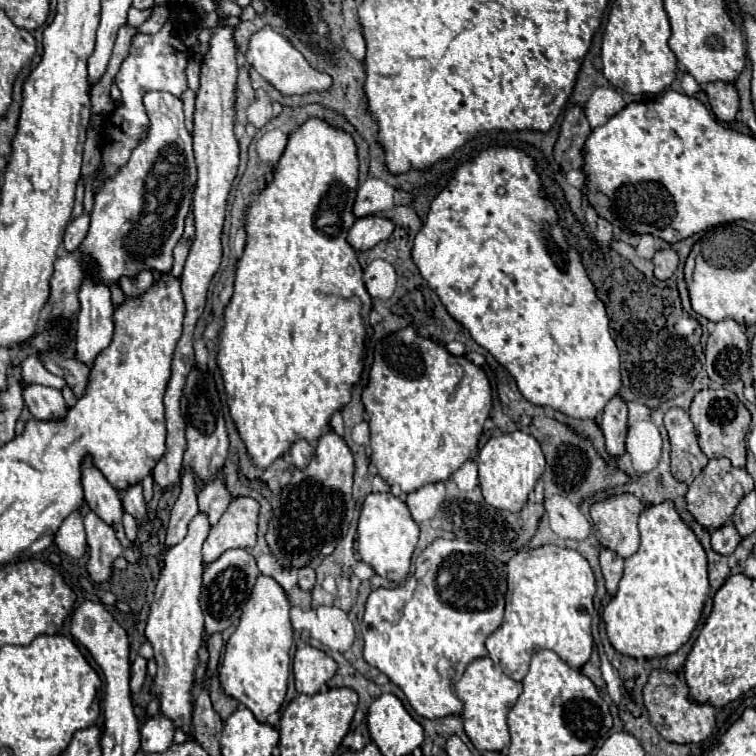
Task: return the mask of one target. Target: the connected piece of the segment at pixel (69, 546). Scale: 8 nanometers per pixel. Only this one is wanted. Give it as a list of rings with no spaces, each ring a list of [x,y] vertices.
[[[79,511],[71,513],[55,533],[55,545],[69,557],[81,559],[87,551],[85,541],[85,529],[83,529],[83,517]]]

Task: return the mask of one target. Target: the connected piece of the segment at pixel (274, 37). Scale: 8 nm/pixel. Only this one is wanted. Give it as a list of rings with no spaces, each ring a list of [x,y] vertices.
[[[265,25],[263,29],[259,29],[257,33],[251,35],[247,51],[245,51],[245,59],[281,95],[303,95],[303,93],[311,93],[311,91],[325,91],[333,85],[329,75],[315,71],[305,61],[305,57],[281,33],[277,33],[271,25]]]

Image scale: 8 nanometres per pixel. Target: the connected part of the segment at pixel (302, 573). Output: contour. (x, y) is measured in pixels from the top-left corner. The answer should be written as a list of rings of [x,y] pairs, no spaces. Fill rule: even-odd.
[[[313,567],[299,569],[299,587],[303,591],[311,591],[313,585],[315,585],[315,571],[313,571]]]

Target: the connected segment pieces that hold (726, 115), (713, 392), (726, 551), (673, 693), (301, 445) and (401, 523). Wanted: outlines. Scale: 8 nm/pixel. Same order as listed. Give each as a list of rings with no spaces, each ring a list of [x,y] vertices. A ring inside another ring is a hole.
[[[709,83],[705,85],[705,93],[711,103],[711,111],[719,121],[731,123],[739,111],[739,95],[735,85],[731,83]]]
[[[701,389],[689,409],[691,421],[695,425],[695,433],[699,437],[701,451],[713,459],[713,457],[727,457],[731,465],[745,467],[745,435],[751,423],[751,415],[745,409],[745,405],[737,399],[733,391],[727,389]]]
[[[725,525],[711,535],[711,547],[719,555],[731,555],[735,551],[735,547],[739,545],[739,541],[741,541],[741,537],[733,525]]]
[[[653,671],[645,689],[643,689],[643,699],[645,699],[645,709],[661,733],[663,739],[671,743],[701,743],[705,741],[715,727],[715,709],[711,705],[701,705],[689,701],[689,687],[679,675],[667,673],[667,671]],[[671,681],[673,687],[665,687],[665,683]]]
[[[301,439],[291,447],[291,459],[293,459],[295,469],[305,469],[309,465],[311,457],[313,457],[313,447],[307,441]]]
[[[391,493],[367,495],[363,509],[361,509],[357,535],[359,535],[357,551],[359,551],[361,561],[367,563],[377,575],[381,575],[389,581],[395,581],[395,583],[403,583],[409,573],[411,555],[413,555],[413,549],[419,539],[419,527],[411,519],[407,505]]]

